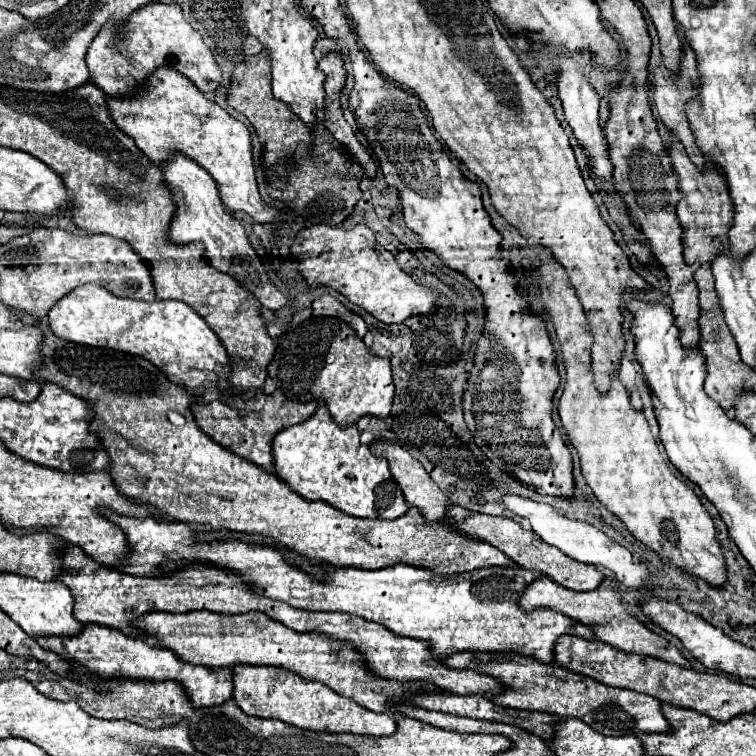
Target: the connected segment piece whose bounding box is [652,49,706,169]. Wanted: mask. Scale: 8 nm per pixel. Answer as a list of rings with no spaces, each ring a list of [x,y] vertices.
[[[686,49],[684,57],[682,57],[682,69],[680,69],[680,73],[678,73],[676,77],[670,75],[664,67],[660,67],[660,69],[654,71],[654,87],[652,87],[652,91],[654,91],[656,111],[658,111],[660,119],[662,119],[662,123],[664,123],[664,125],[678,137],[678,141],[684,145],[688,157],[692,159],[692,163],[698,165],[700,169],[704,169],[706,159],[704,159],[704,155],[700,153],[700,149],[696,147],[696,143],[694,143],[694,135],[692,135],[692,131],[690,131],[688,117],[686,117],[686,105],[696,97],[696,89],[698,89],[698,85],[700,85],[700,81],[698,81],[696,59],[694,59],[694,53],[692,53],[690,49]]]

